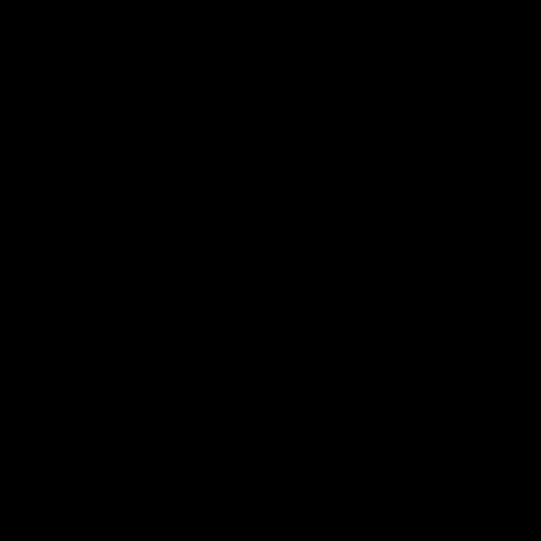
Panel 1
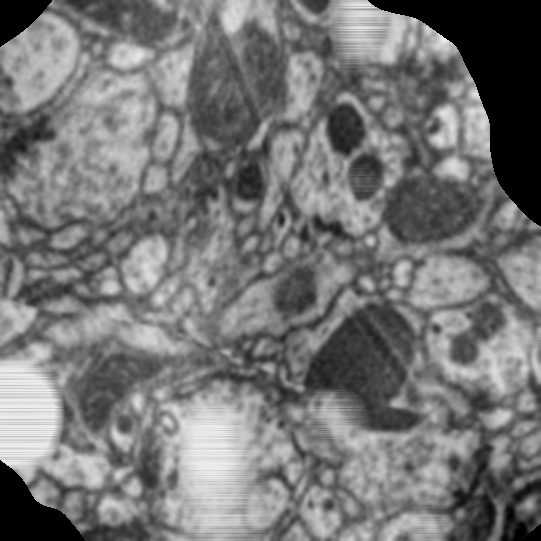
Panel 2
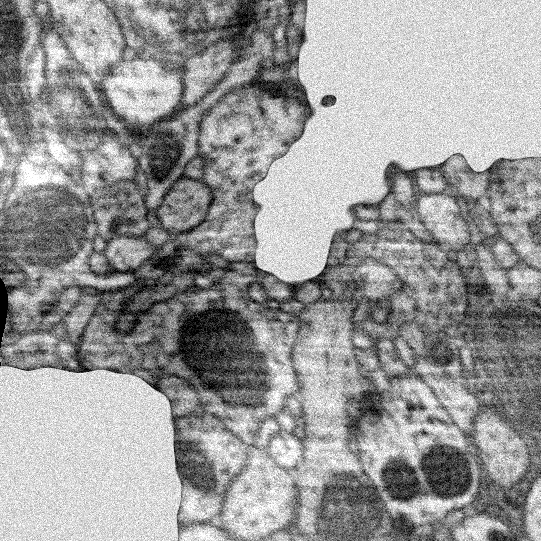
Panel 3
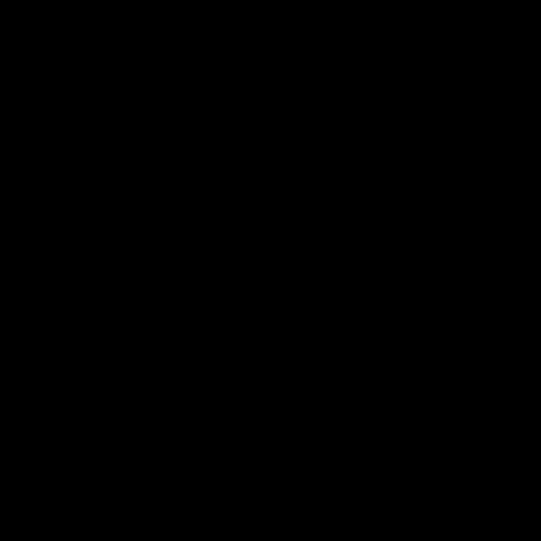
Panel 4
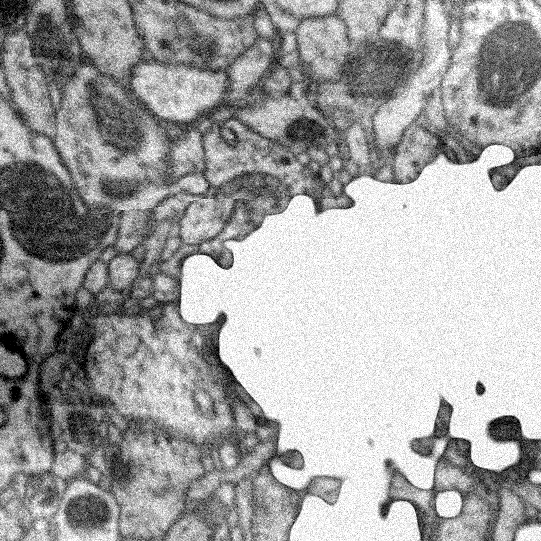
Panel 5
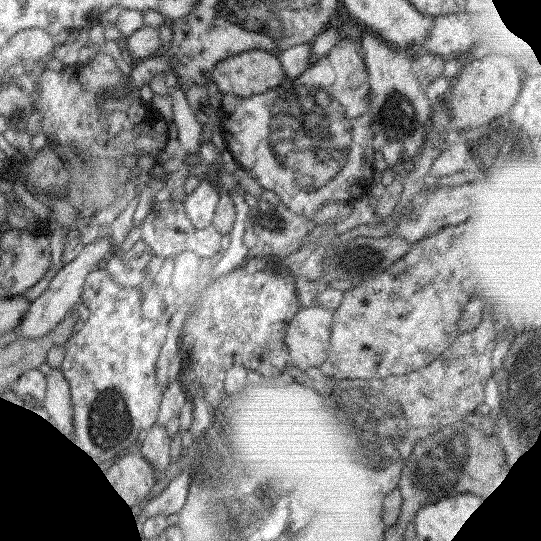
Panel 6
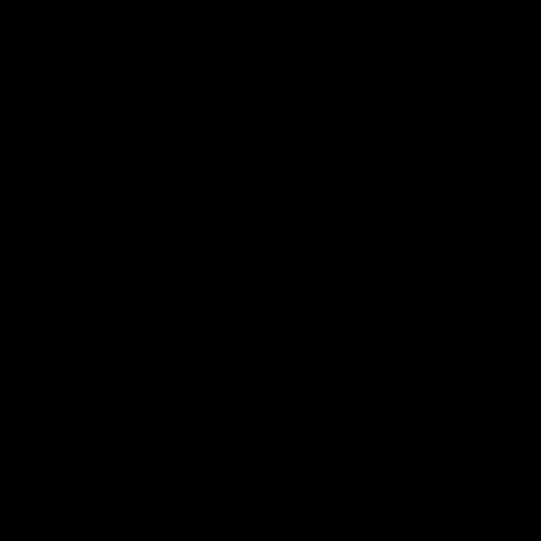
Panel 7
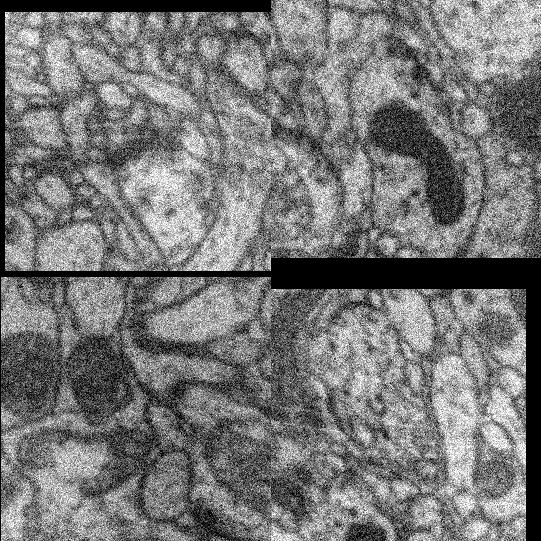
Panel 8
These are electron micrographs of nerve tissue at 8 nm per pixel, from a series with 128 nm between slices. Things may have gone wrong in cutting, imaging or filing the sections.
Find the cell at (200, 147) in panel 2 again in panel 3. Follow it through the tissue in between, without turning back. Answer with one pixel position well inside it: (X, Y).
(497, 279)

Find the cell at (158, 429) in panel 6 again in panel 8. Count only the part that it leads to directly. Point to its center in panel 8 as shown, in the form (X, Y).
(425, 512)

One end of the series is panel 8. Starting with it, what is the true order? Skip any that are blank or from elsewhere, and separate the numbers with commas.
8, 6, 5, 3, 2

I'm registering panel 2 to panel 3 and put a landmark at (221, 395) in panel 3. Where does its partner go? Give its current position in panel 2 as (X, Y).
(398, 350)

